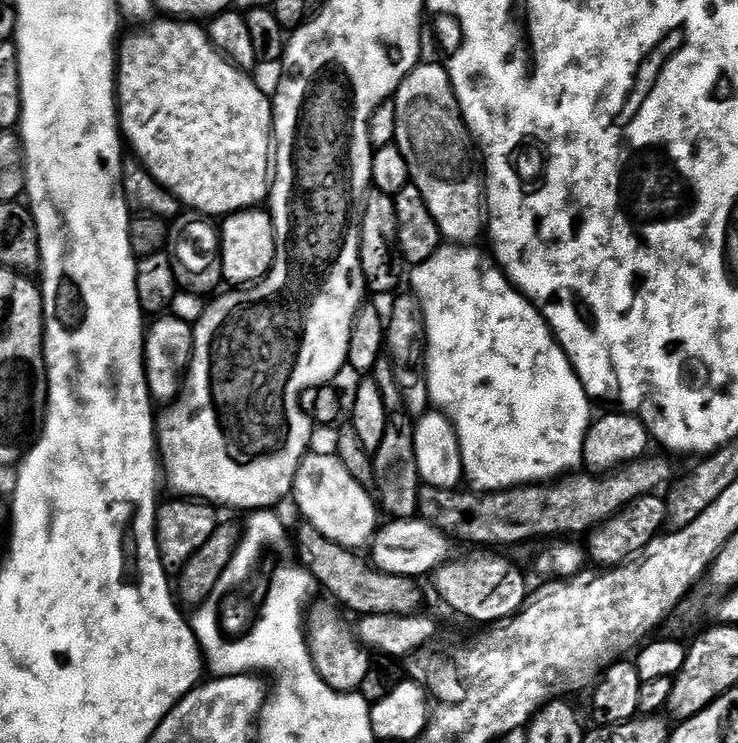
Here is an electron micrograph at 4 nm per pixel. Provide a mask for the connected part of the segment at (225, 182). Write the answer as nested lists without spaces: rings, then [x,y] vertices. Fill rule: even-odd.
[[[164,18],[164,21],[157,26],[156,32],[149,32],[148,30],[137,31],[136,34],[139,36],[140,40],[129,40],[127,36],[124,36],[128,42],[128,48],[124,47],[122,44],[118,48],[118,115],[120,118],[120,131],[122,133],[123,139],[126,141],[127,147],[132,148],[134,151],[135,159],[139,160],[142,167],[146,169],[150,175],[153,176],[158,183],[167,188],[177,200],[180,201],[181,205],[185,209],[191,210],[196,214],[203,214],[205,217],[213,218],[212,216],[217,216],[217,218],[223,218],[226,216],[231,216],[233,212],[243,212],[245,210],[255,209],[257,206],[263,205],[265,201],[269,199],[270,184],[268,184],[268,160],[270,164],[270,157],[273,155],[273,101],[270,99],[269,93],[264,93],[254,81],[251,80],[249,73],[245,69],[237,68],[231,60],[225,58],[220,51],[212,45],[212,40],[208,36],[207,31],[203,27],[199,28],[199,23],[196,22],[177,22],[172,18]]]

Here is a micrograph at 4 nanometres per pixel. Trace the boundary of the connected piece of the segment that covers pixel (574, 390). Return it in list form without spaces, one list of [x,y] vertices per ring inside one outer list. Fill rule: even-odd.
[[[455,242],[441,246],[429,260],[415,265],[411,272],[410,292],[420,303],[420,309],[424,315],[428,396],[437,404],[435,407],[449,420],[457,434],[461,448],[461,462],[464,467],[463,479],[467,483],[472,483],[469,485],[478,492],[503,492],[505,488],[522,488],[525,484],[543,485],[545,482],[552,482],[557,478],[575,473],[583,465],[583,444],[594,421],[594,414],[592,414],[594,404],[588,391],[582,386],[578,374],[572,369],[571,360],[560,348],[560,343],[556,341],[552,329],[548,327],[535,304],[531,304],[524,295],[513,288],[511,280],[497,267],[491,255],[483,256],[476,246],[461,246]]]

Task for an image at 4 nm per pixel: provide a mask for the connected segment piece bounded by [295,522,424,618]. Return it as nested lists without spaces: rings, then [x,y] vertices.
[[[301,523],[296,534],[296,540],[300,543],[299,563],[307,568],[313,581],[319,587],[321,584],[333,596],[329,597],[337,605],[347,609],[349,613],[351,613],[350,611],[360,612],[361,617],[411,618],[421,611],[419,608],[424,596],[420,593],[419,586],[416,585],[419,583],[413,577],[399,576],[370,568],[366,561],[356,557],[355,551],[343,548],[341,544],[335,544],[333,540],[323,536],[313,524]]]

